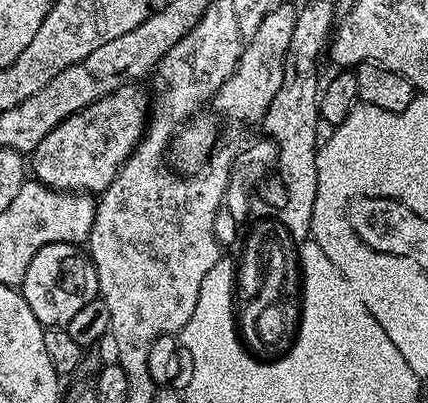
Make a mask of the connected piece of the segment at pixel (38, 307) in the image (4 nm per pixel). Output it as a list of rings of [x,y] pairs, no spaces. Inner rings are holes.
[[[52,242],[39,252],[35,252],[35,260],[23,276],[19,287],[21,294],[27,300],[31,312],[35,312],[35,320],[48,328],[50,326],[64,327],[93,298],[98,297],[97,273],[93,261],[80,245],[71,242]]]

